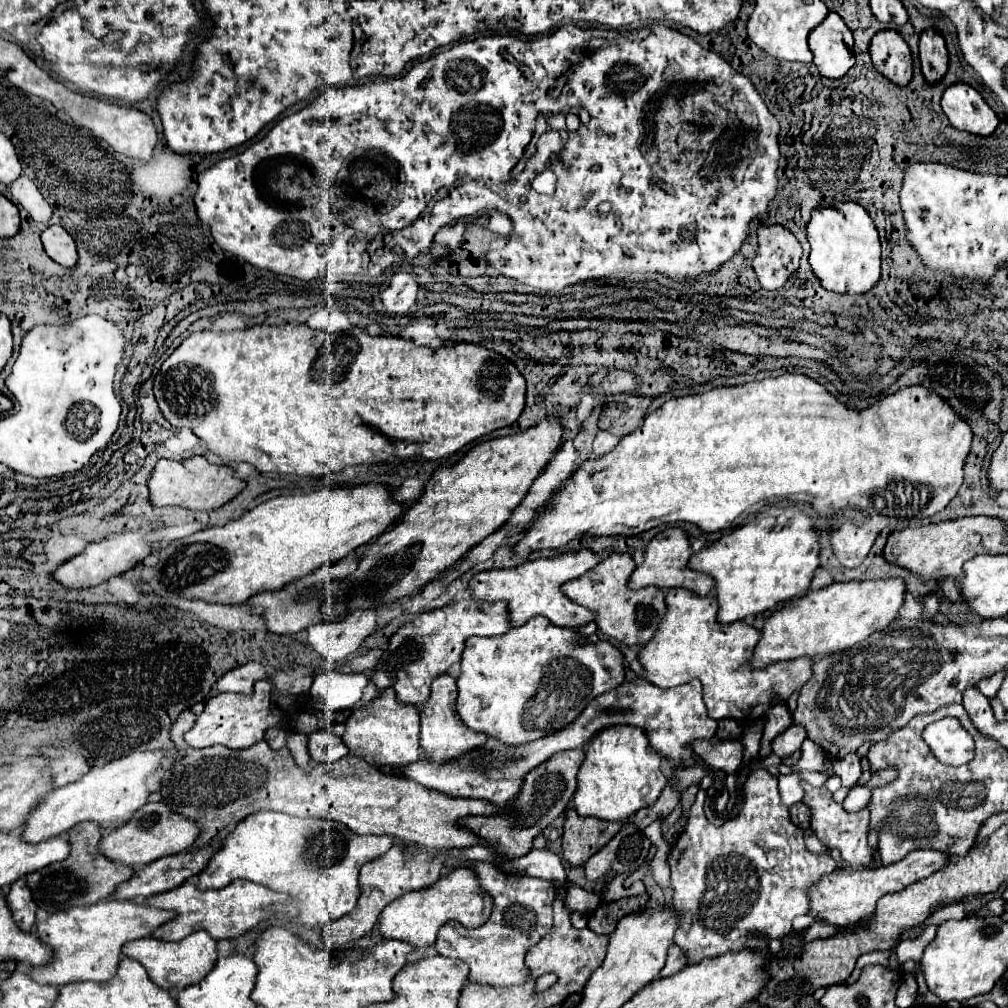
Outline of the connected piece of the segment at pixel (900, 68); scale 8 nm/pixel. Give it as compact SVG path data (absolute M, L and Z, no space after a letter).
M881 30L869 46L871 62L879 74L897 86L907 86L913 78L911 50L907 42L893 30Z

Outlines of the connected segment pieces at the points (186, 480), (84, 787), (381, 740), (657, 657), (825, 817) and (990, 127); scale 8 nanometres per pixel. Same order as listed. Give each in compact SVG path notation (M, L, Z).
M193 456L183 462L159 460L151 478L149 492L153 506L181 506L187 510L217 510L233 500L245 488L245 480L235 480L233 468L209 464L203 456Z
M133 752L125 758L117 758L103 766L95 766L79 782L55 788L29 812L29 818L25 820L21 834L23 842L37 844L55 838L67 832L77 822L95 822L103 830L113 830L123 826L125 822L129 822L135 810L147 804L149 790L145 786L145 778L159 768L161 758L163 758L161 752Z
M393 690L381 692L369 704L359 710L353 710L351 718L347 720L347 730L343 734L343 744L349 748L351 756L357 756L373 766L389 766L389 768L405 768L417 760L421 760L417 730L419 726L419 712L415 706L405 706L397 702Z
M671 588L665 594L665 604L667 612L657 634L637 654L643 666L643 678L659 688L681 686L697 678L703 684L703 700L713 720L757 720L771 708L775 698L787 702L811 678L809 658L779 662L765 670L749 670L749 658L759 632L743 622L733 622L723 628L715 620L717 602L713 602L713 596L697 598L689 590Z
M809 784L805 786L805 798L803 804L807 804L813 812L811 816L811 830L817 834L819 842L827 848L837 848L841 852L841 858L851 868L869 868L873 864L873 848L867 844L867 832L869 832L869 810L861 810L857 814L849 814L843 810L841 804L833 802L831 792L825 788L813 788Z
M953 84L941 100L943 112L951 126L977 136L991 136L999 126L997 114L987 106L981 94L967 84Z

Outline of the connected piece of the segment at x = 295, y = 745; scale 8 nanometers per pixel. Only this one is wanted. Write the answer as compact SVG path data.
M289 732L289 736L287 736L287 748L293 750L293 756L297 758L297 764L299 764L303 770L309 770L307 734L303 734L303 732Z

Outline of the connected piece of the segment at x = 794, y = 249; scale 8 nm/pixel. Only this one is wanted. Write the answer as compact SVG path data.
M759 226L759 250L753 260L753 270L765 290L779 290L789 276L799 268L801 244L783 226Z

